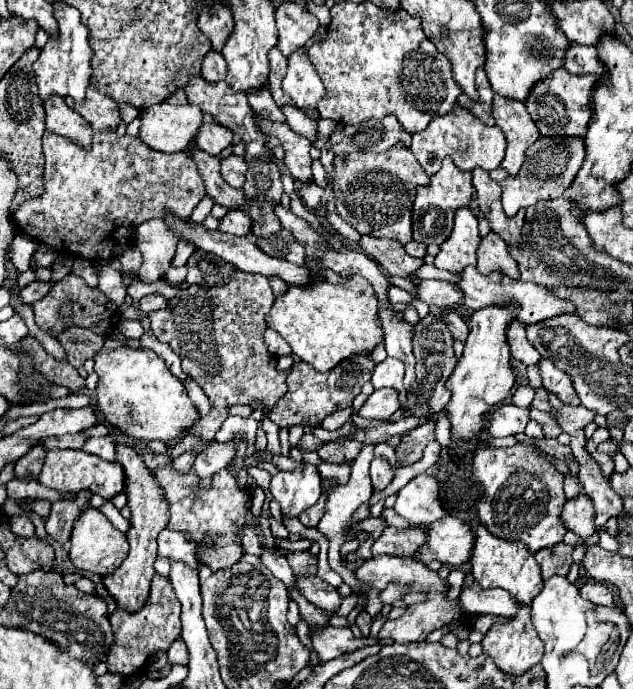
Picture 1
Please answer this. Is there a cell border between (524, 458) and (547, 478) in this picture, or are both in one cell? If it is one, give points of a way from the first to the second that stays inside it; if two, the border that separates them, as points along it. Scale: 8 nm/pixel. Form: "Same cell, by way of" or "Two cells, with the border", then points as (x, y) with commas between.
Same cell, by way of (534, 469)

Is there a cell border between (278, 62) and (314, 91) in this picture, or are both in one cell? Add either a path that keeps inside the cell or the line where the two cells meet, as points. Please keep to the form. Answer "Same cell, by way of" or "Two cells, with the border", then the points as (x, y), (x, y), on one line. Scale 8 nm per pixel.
Two cells, with the border (287, 57), (288, 67), (286, 75), (284, 76), (282, 82), (282, 88), (284, 89), (284, 92), (295, 102), (295, 107)

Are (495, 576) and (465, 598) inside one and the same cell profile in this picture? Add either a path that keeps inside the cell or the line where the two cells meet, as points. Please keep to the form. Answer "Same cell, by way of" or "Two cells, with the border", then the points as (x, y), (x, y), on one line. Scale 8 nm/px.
Two cells, with the border (474, 581), (485, 589), (503, 588), (507, 590), (521, 605)

